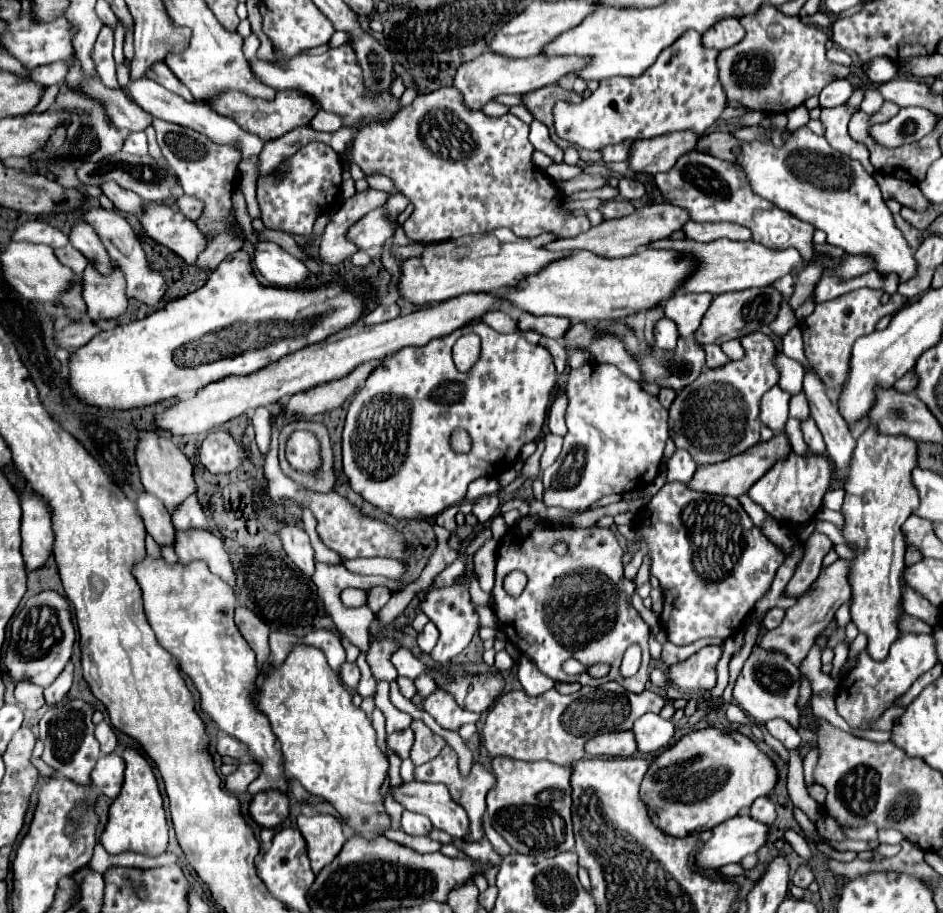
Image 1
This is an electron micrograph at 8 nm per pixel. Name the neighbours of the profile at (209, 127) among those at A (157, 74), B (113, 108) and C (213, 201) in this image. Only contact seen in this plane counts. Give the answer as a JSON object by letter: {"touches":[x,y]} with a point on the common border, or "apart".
{"A":{"touches":[169,90]},"B":{"touches":[142,108]},"C":{"touches":[201,134]}}

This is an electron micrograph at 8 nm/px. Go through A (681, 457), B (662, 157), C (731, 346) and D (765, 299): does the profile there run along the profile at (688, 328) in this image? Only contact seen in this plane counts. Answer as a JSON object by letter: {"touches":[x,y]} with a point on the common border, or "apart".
{"A":"apart","B":"apart","C":"apart","D":{"touches":[703,316]}}

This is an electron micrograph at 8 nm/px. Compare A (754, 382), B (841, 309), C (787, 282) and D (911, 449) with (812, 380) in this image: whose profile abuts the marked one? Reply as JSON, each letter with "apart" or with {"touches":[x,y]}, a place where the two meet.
{"A":"apart","B":{"touches":[820,379]},"C":"apart","D":{"touches":[851,458]}}

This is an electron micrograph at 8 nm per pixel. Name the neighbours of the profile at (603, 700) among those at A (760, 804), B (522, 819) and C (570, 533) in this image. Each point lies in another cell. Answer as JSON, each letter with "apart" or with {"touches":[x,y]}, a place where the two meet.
{"A":"apart","B":{"touches":[530,761]},"C":{"touches":[619,684]}}

